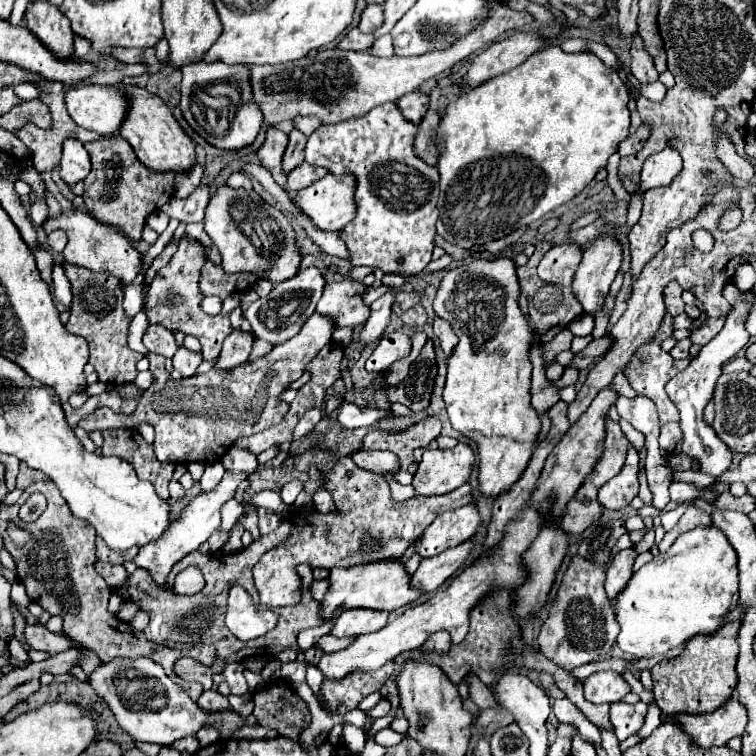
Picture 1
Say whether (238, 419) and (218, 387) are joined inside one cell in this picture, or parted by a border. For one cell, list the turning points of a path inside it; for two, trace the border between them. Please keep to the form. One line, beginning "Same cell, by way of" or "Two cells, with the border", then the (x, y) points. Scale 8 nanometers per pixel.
Same cell, by way of (223, 404)

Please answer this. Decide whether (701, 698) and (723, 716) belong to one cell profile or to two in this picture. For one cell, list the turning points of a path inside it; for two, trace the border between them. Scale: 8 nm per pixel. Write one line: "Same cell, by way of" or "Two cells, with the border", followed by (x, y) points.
Two cells, with the border (671, 718), (673, 716), (684, 713), (711, 713), (712, 711), (718, 709), (718, 707), (724, 705), (726, 701), (729, 701), (734, 696)

